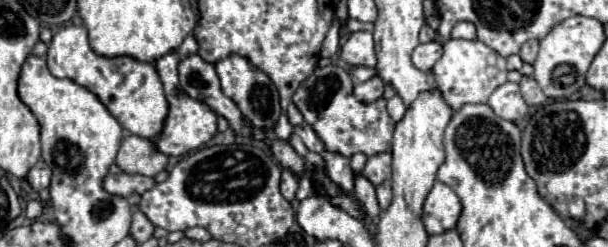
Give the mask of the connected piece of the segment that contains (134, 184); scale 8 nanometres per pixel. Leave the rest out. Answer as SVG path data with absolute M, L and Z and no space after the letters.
M119 173L119 175L107 175L103 187L113 193L113 195L121 195L121 197L129 197L131 193L139 193L143 195L143 191L149 191L151 187L155 187L155 179L153 177L143 177L143 175L129 175L129 173Z

